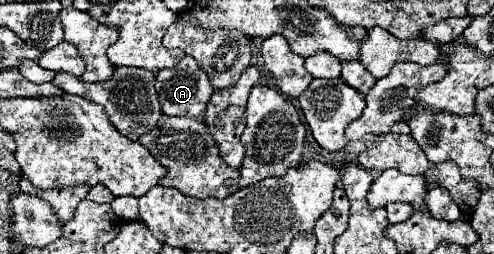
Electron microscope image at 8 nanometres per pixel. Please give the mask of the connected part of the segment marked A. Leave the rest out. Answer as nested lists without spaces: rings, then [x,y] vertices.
[[[183,57],[175,67],[161,69],[155,83],[161,111],[165,115],[205,119],[205,107],[213,95],[207,75],[191,57]]]

